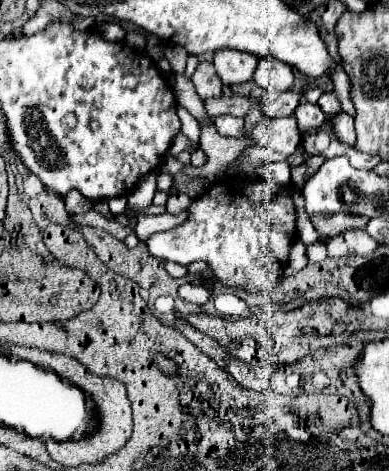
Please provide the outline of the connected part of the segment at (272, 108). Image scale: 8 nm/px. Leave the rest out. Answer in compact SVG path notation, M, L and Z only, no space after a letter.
M285 92L277 100L269 102L263 106L263 114L269 118L279 118L279 116L291 116L295 112L295 106L301 102L299 92Z

